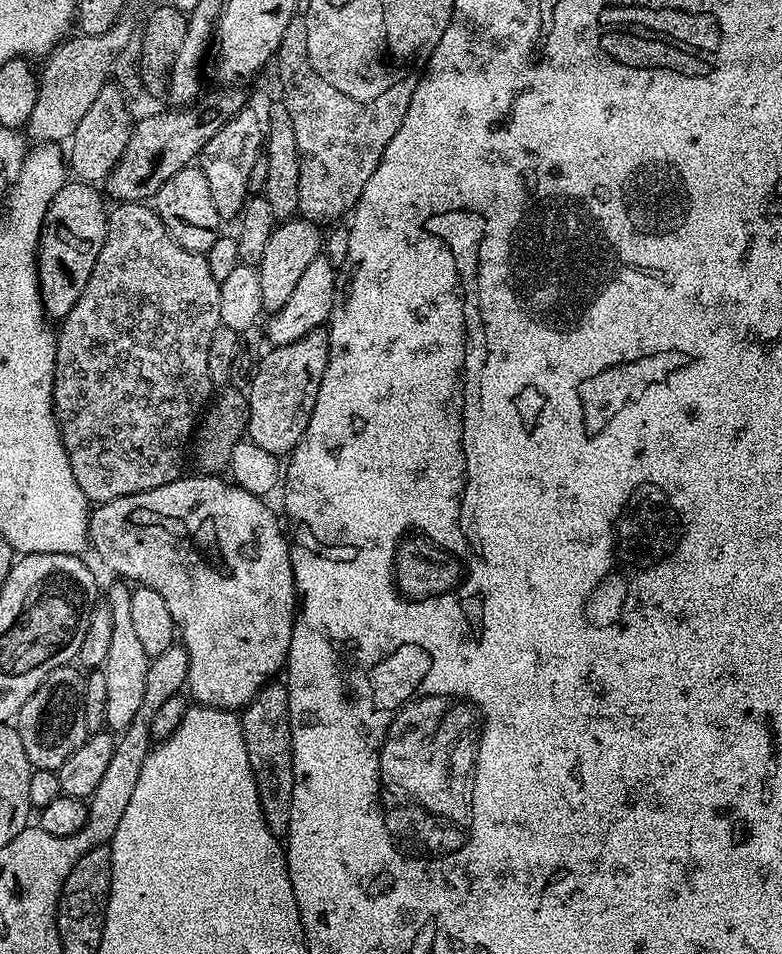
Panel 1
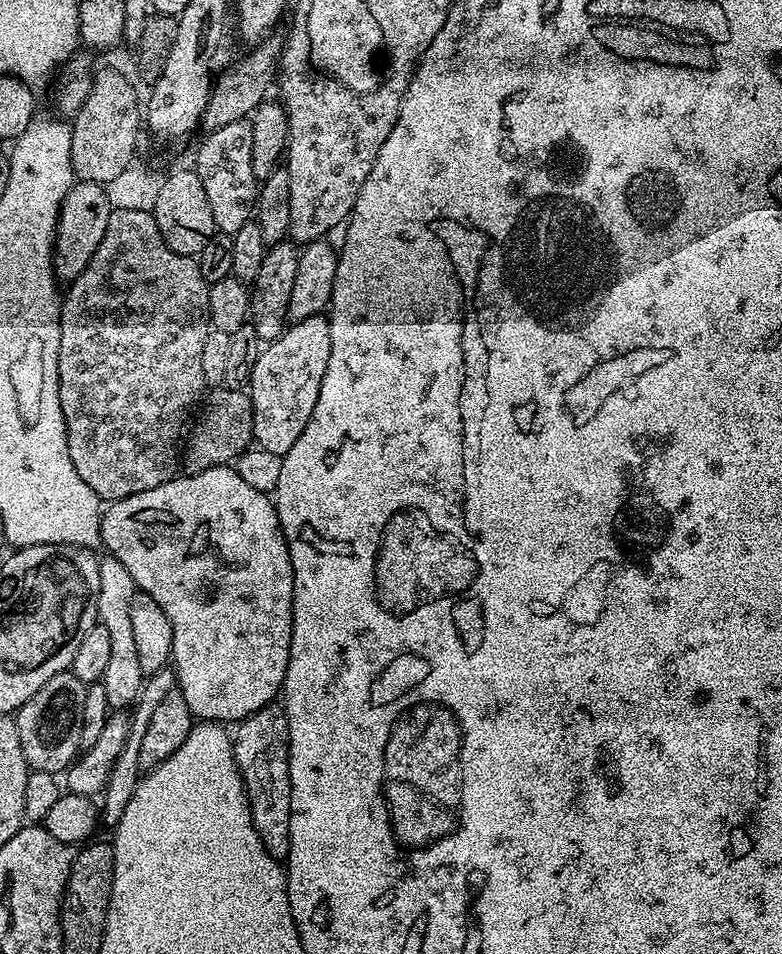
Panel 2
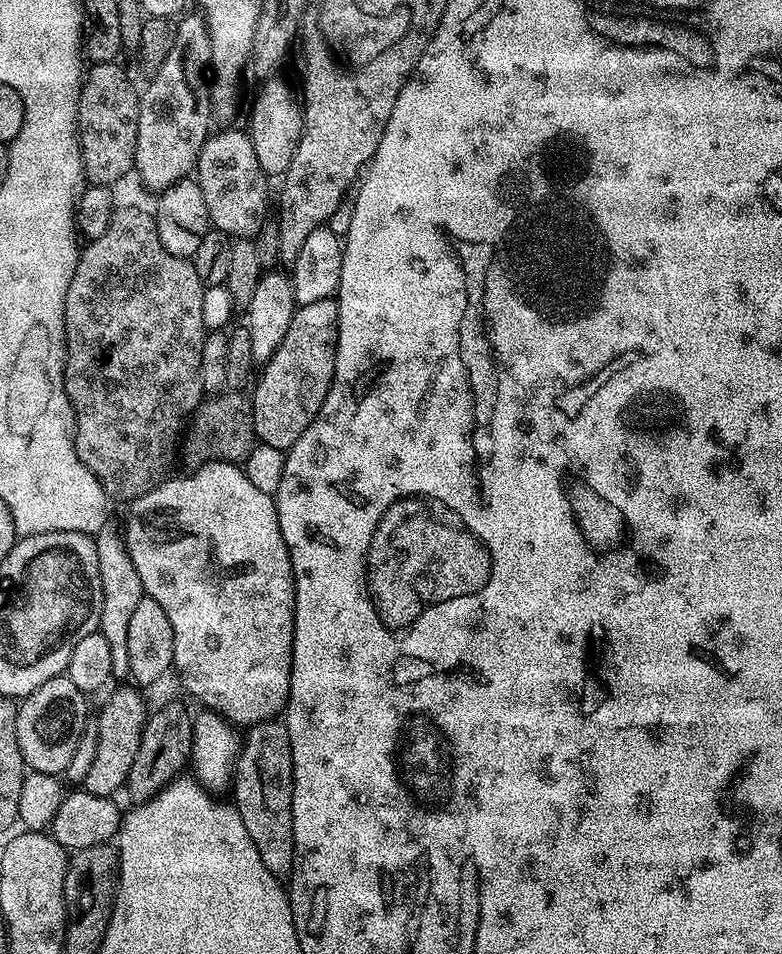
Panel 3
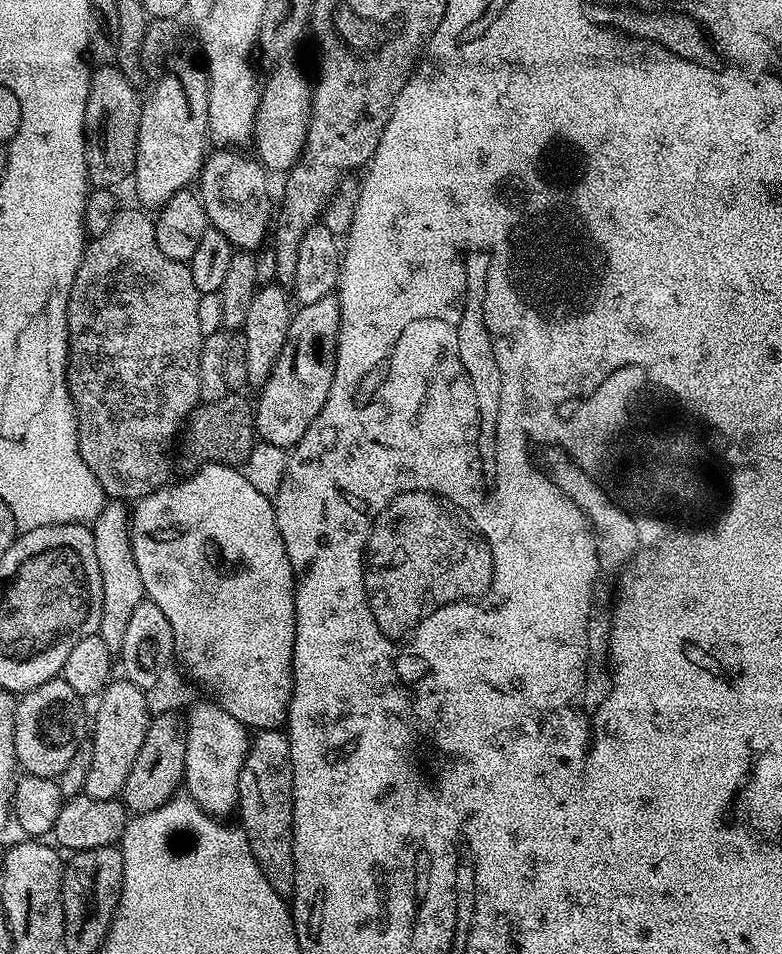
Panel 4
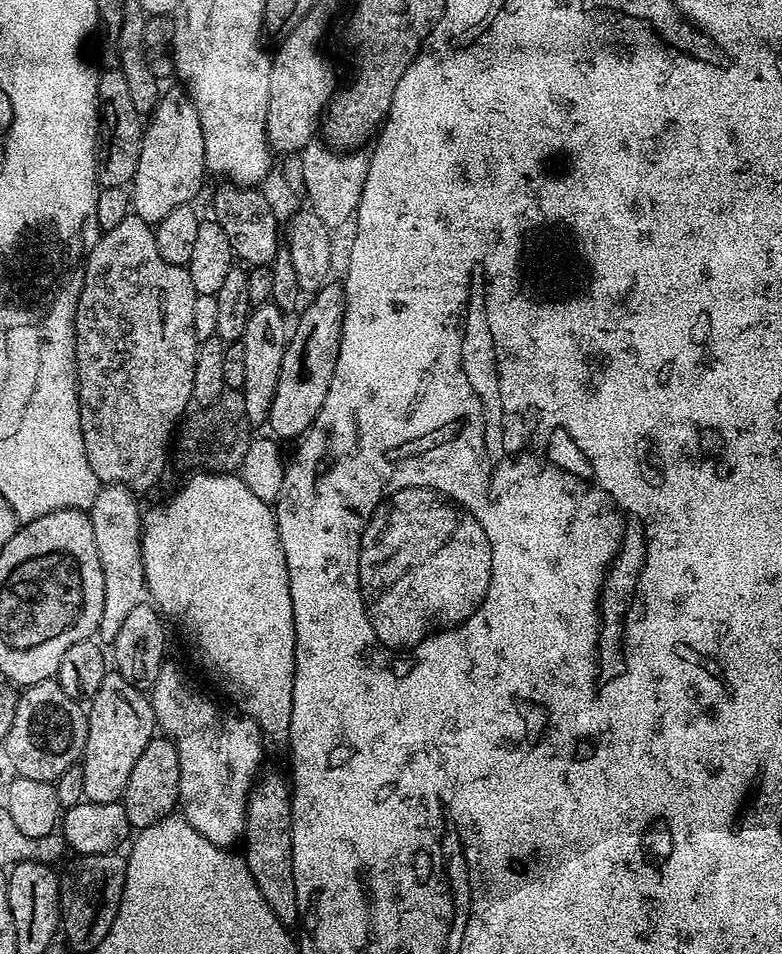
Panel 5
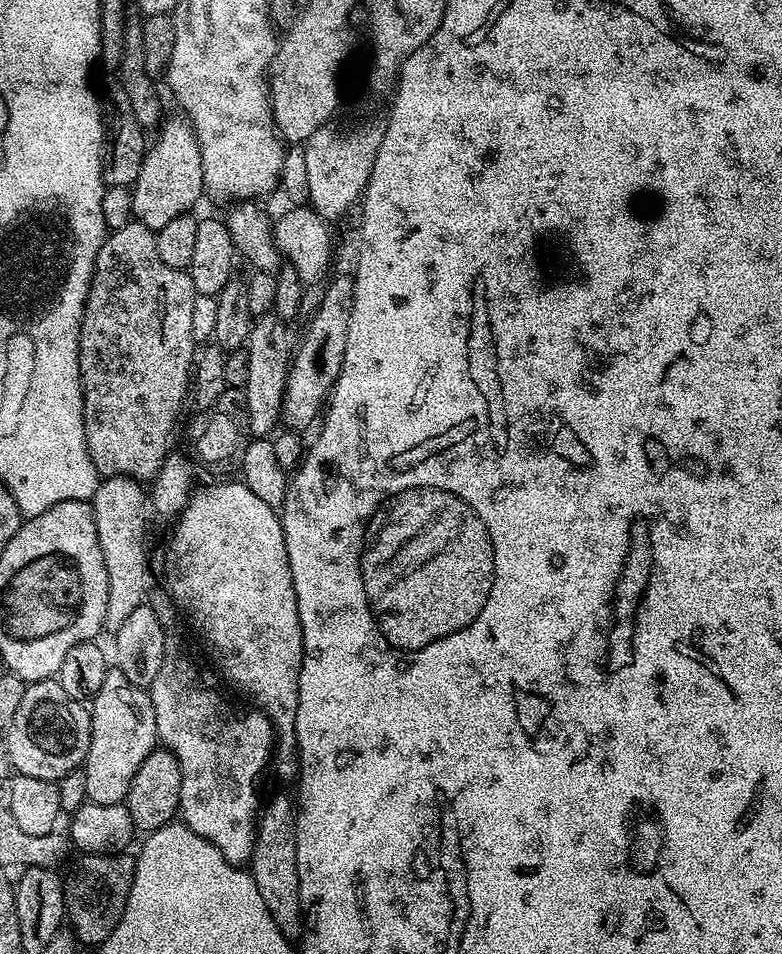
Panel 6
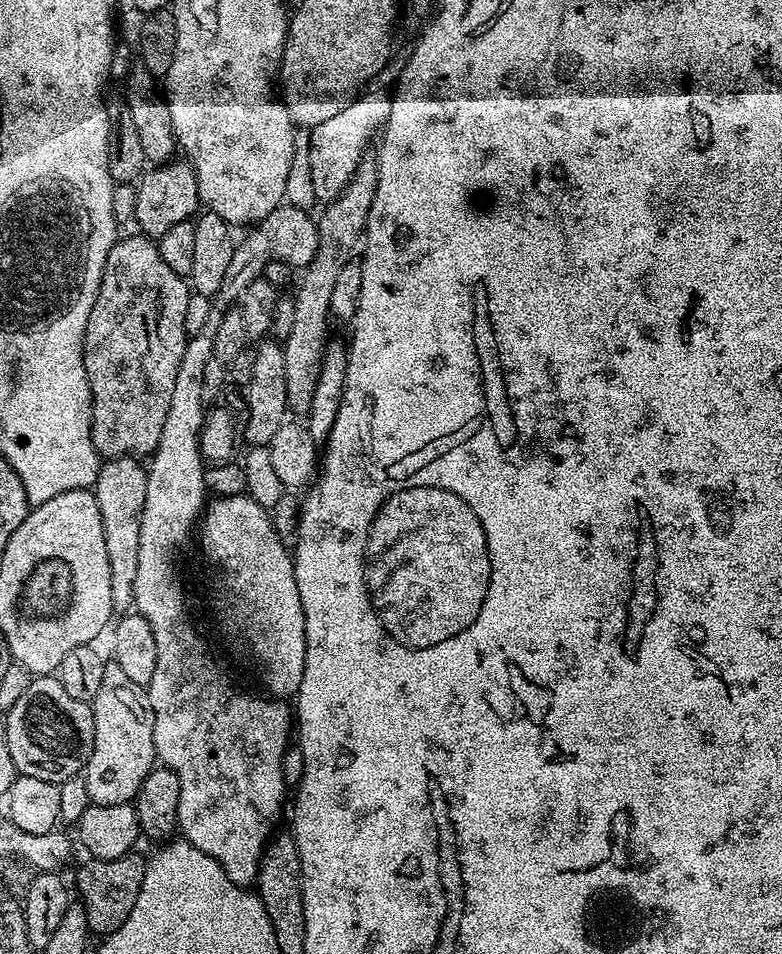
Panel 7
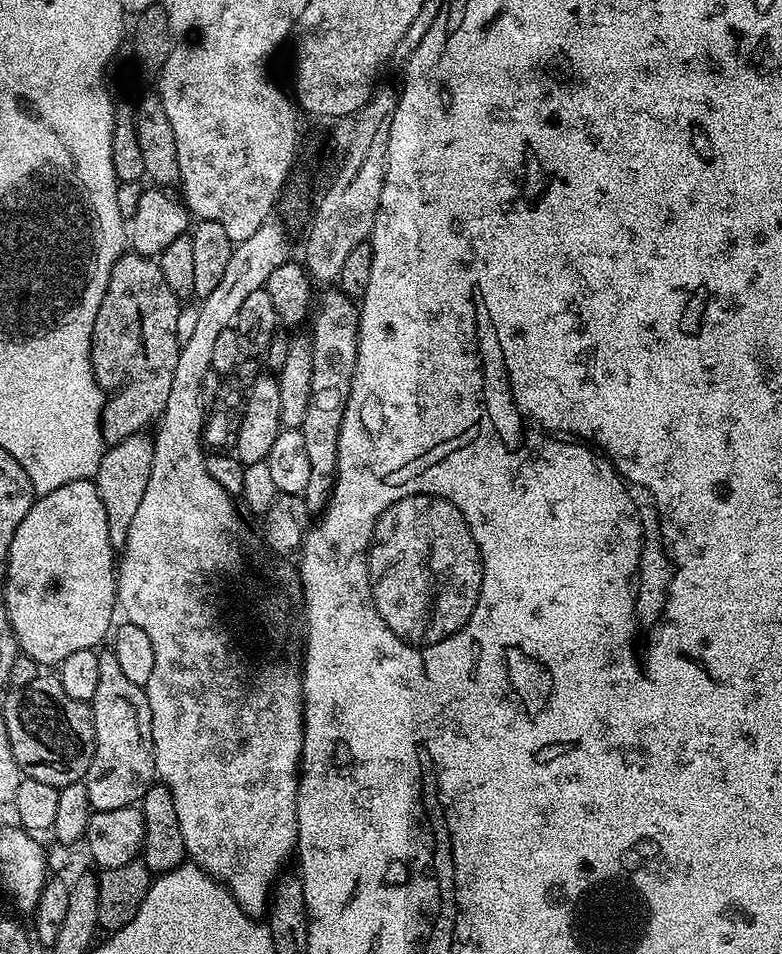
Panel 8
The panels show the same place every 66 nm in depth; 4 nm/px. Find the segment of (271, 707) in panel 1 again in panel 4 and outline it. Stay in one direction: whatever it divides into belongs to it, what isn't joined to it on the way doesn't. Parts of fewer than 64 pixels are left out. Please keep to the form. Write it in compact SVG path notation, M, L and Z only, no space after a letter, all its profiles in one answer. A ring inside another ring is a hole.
M265 728L251 737L248 753L242 762L242 770L238 774L238 819L250 842L250 850L262 870L266 874L266 882L278 890L285 898L291 897L294 886L294 814L292 813L292 763L290 762L290 741L280 728Z

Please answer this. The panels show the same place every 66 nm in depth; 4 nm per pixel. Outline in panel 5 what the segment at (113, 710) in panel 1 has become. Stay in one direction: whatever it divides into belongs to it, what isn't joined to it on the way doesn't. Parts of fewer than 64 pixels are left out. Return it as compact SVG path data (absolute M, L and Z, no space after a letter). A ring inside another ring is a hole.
M105 484L94 498L88 512L94 526L94 546L98 546L98 558L102 562L102 618L98 629L101 641L118 638L122 622L132 613L134 606L145 603L148 583L142 562L142 507L136 501L137 493L121 484Z

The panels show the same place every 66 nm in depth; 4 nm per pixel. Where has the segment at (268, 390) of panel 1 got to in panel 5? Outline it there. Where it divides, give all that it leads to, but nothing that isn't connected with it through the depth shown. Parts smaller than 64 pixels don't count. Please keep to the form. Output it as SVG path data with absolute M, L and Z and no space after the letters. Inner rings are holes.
M327 283L309 300L312 301L309 304L307 301L299 313L300 321L294 324L294 331L284 351L282 370L278 374L278 390L274 390L274 402L266 421L267 427L272 427L271 435L281 441L295 441L303 437L318 418L318 410L322 410L322 402L326 402L326 390L330 390L330 378L334 378L334 366L340 353L344 325L343 283Z

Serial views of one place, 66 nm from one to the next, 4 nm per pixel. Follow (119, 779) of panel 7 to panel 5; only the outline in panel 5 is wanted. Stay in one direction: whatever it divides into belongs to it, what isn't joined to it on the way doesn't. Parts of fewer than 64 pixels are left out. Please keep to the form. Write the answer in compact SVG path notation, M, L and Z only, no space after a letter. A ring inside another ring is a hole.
M110 670L87 705L86 715L88 737L79 765L86 785L84 799L111 804L123 801L130 773L134 771L138 758L142 758L142 750L146 750L158 728L152 701L141 689L126 682L120 672Z

